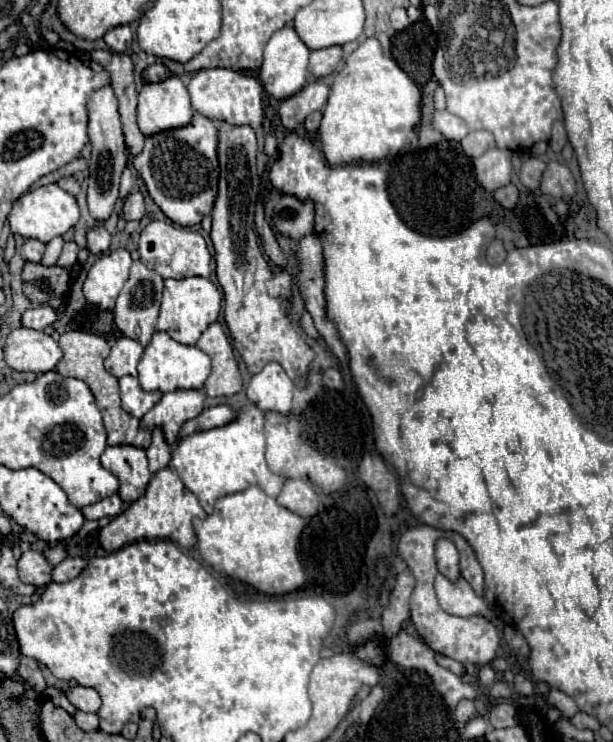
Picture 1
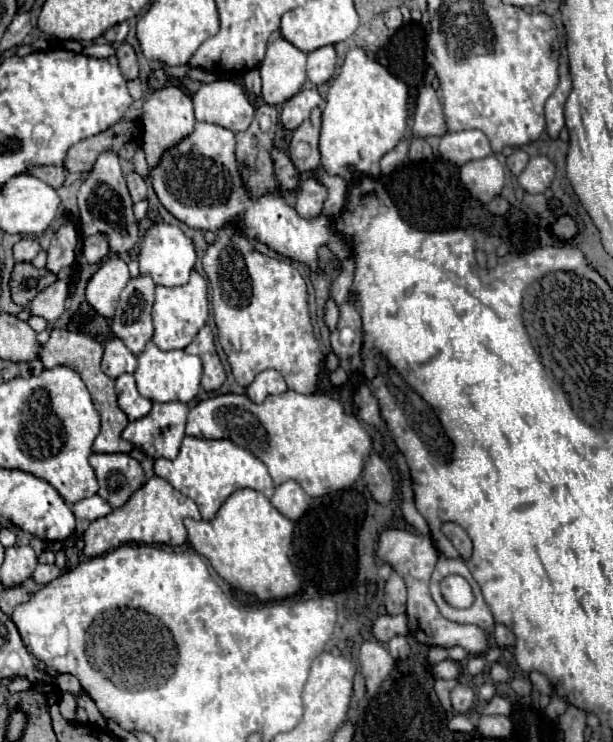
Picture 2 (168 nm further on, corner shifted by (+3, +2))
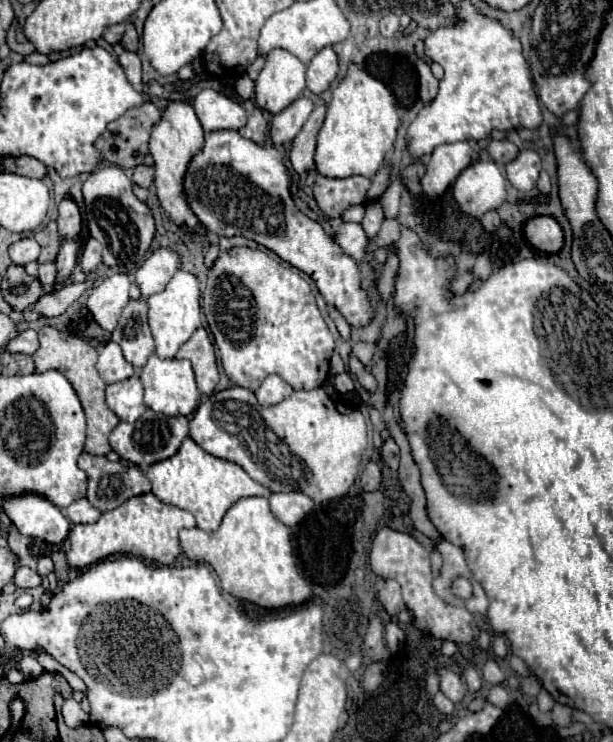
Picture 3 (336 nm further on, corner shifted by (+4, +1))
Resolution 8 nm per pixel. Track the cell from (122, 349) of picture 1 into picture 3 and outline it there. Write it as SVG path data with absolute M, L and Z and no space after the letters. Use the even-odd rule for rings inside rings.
M109 341L101 349L97 369L99 369L99 375L101 375L101 379L105 383L117 383L117 381L123 381L123 379L127 379L127 377L131 377L135 373L133 365L129 365L125 361L123 351L115 341Z

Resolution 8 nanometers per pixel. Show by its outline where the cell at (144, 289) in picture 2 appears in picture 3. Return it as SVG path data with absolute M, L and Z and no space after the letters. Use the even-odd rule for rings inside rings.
M129 301L121 313L119 327L113 331L113 341L121 345L125 359L139 371L153 355L153 335L147 325L147 301Z

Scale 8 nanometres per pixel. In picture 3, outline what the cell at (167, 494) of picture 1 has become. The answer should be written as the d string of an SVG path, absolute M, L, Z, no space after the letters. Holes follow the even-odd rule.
M153 493L137 495L119 505L113 511L101 513L97 523L91 525L73 525L69 531L69 551L67 551L67 565L69 567L87 567L93 565L109 555L133 555L141 557L149 563L157 565L171 565L179 555L179 537L177 533L185 527L193 527L195 517L189 511L171 507L161 503Z

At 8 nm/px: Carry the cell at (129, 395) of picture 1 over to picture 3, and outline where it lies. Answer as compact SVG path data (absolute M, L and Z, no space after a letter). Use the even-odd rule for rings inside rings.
M137 375L107 385L105 389L105 401L109 409L121 419L121 421L137 421L141 413L145 413L145 403L143 403L143 385Z

